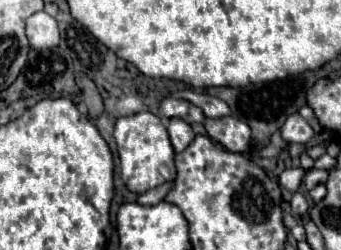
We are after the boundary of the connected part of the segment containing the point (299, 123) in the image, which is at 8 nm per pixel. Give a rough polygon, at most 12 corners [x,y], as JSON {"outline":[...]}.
{"outline":[[290,114],[280,128],[286,142],[306,146],[312,126],[300,114]]}

